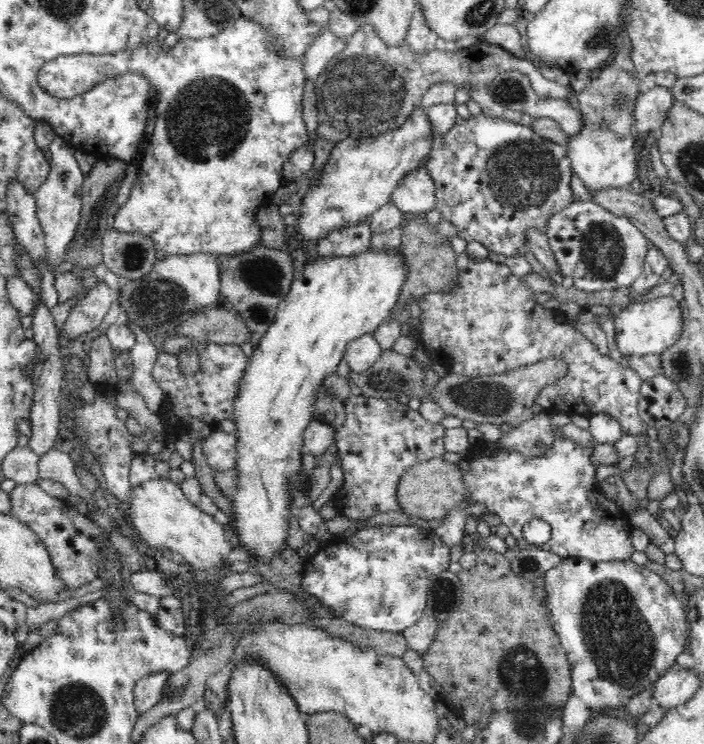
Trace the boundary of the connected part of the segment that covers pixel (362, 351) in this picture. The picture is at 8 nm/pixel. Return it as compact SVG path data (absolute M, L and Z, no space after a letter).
M368 333L347 342L343 358L352 371L359 373L370 368L382 352L382 345L374 333Z

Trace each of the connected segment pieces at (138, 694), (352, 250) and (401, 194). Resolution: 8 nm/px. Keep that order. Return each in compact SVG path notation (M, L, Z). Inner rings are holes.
M168 669L152 671L138 680L134 688L138 711L142 713L150 711L162 701L164 688L168 686L168 680L172 678L173 673Z
M371 218L358 224L334 229L315 242L318 255L354 255L370 247L372 232Z
M428 167L411 170L394 189L391 200L404 213L421 216L436 207L436 185Z

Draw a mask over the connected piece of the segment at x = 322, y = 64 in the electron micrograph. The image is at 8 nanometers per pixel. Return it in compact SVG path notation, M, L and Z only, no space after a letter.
M330 31L322 33L320 38L314 42L314 46L306 52L306 60L304 60L304 64L302 64L302 71L306 79L314 78L316 82L317 77L322 74L322 72L326 70L326 66L332 62L332 58L338 56L338 54L342 54L342 52L346 50L346 46L348 46L348 37L338 36L330 33Z

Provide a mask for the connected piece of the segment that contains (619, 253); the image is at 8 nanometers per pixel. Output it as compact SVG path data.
M592 200L574 201L550 218L548 243L560 264L561 276L570 276L573 286L597 293L626 288L638 280L649 250L648 239L628 218L618 217Z

